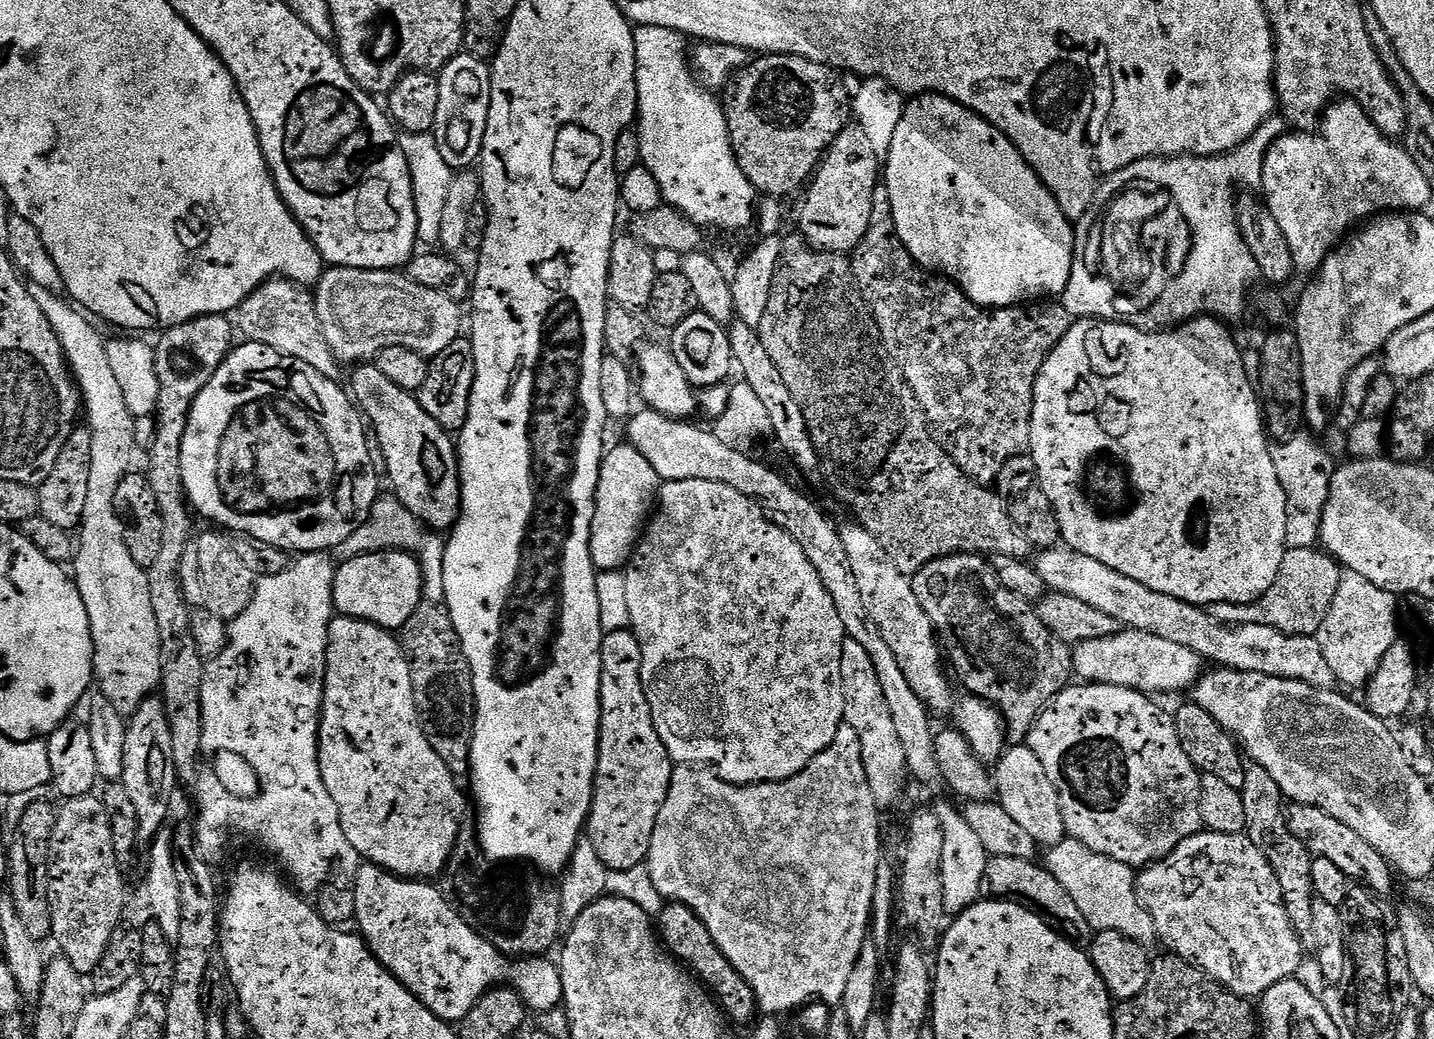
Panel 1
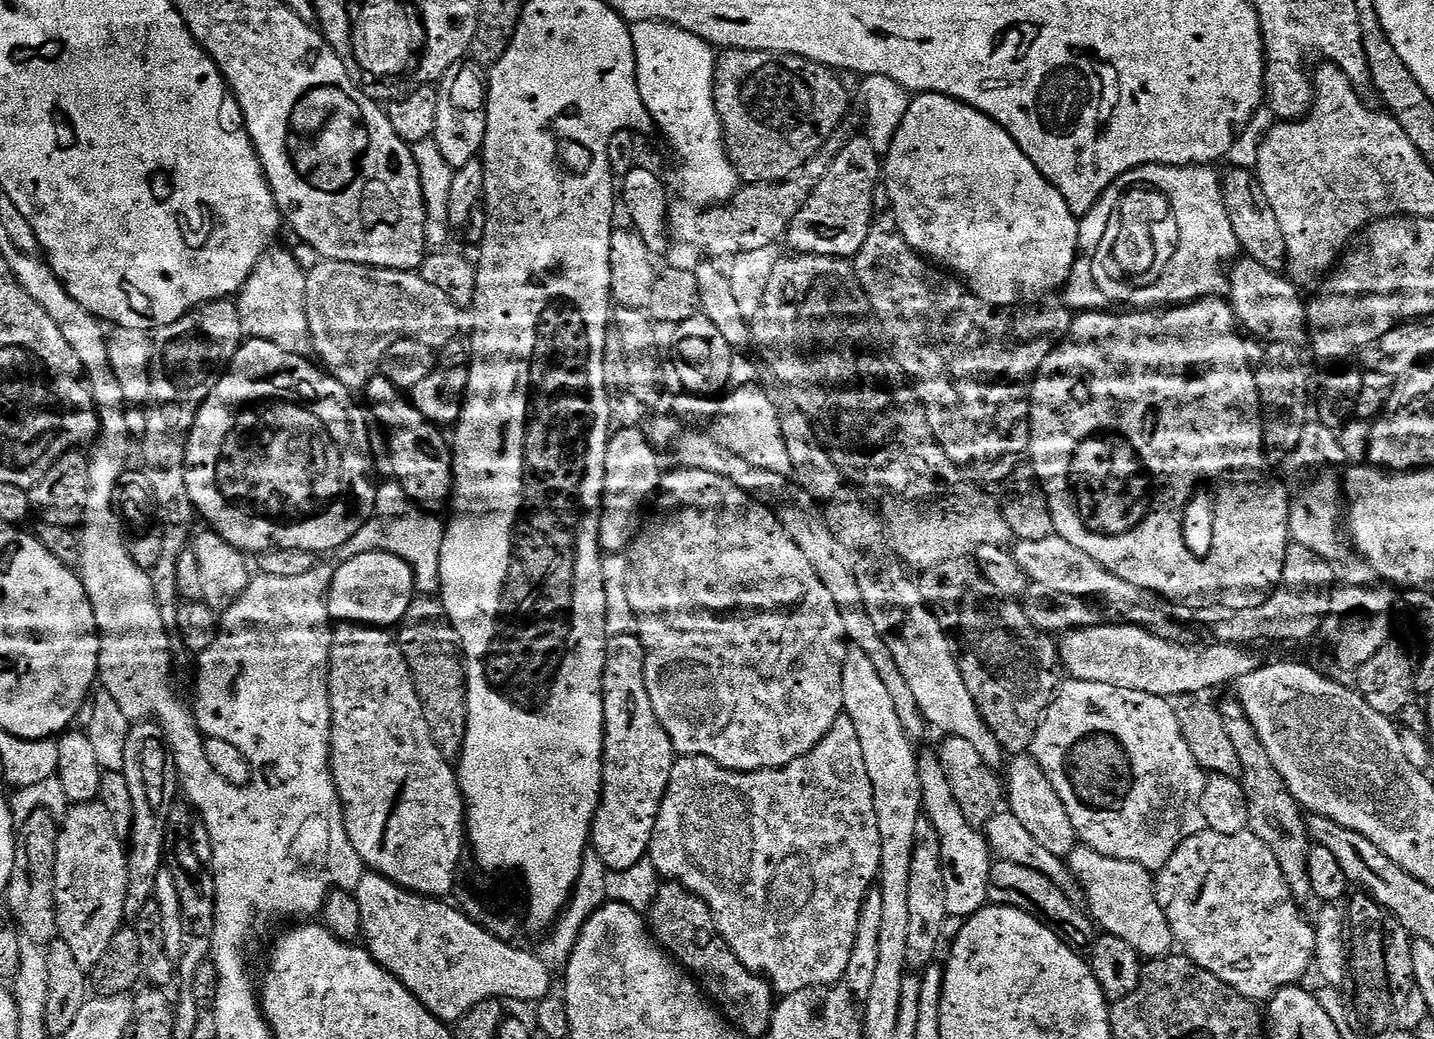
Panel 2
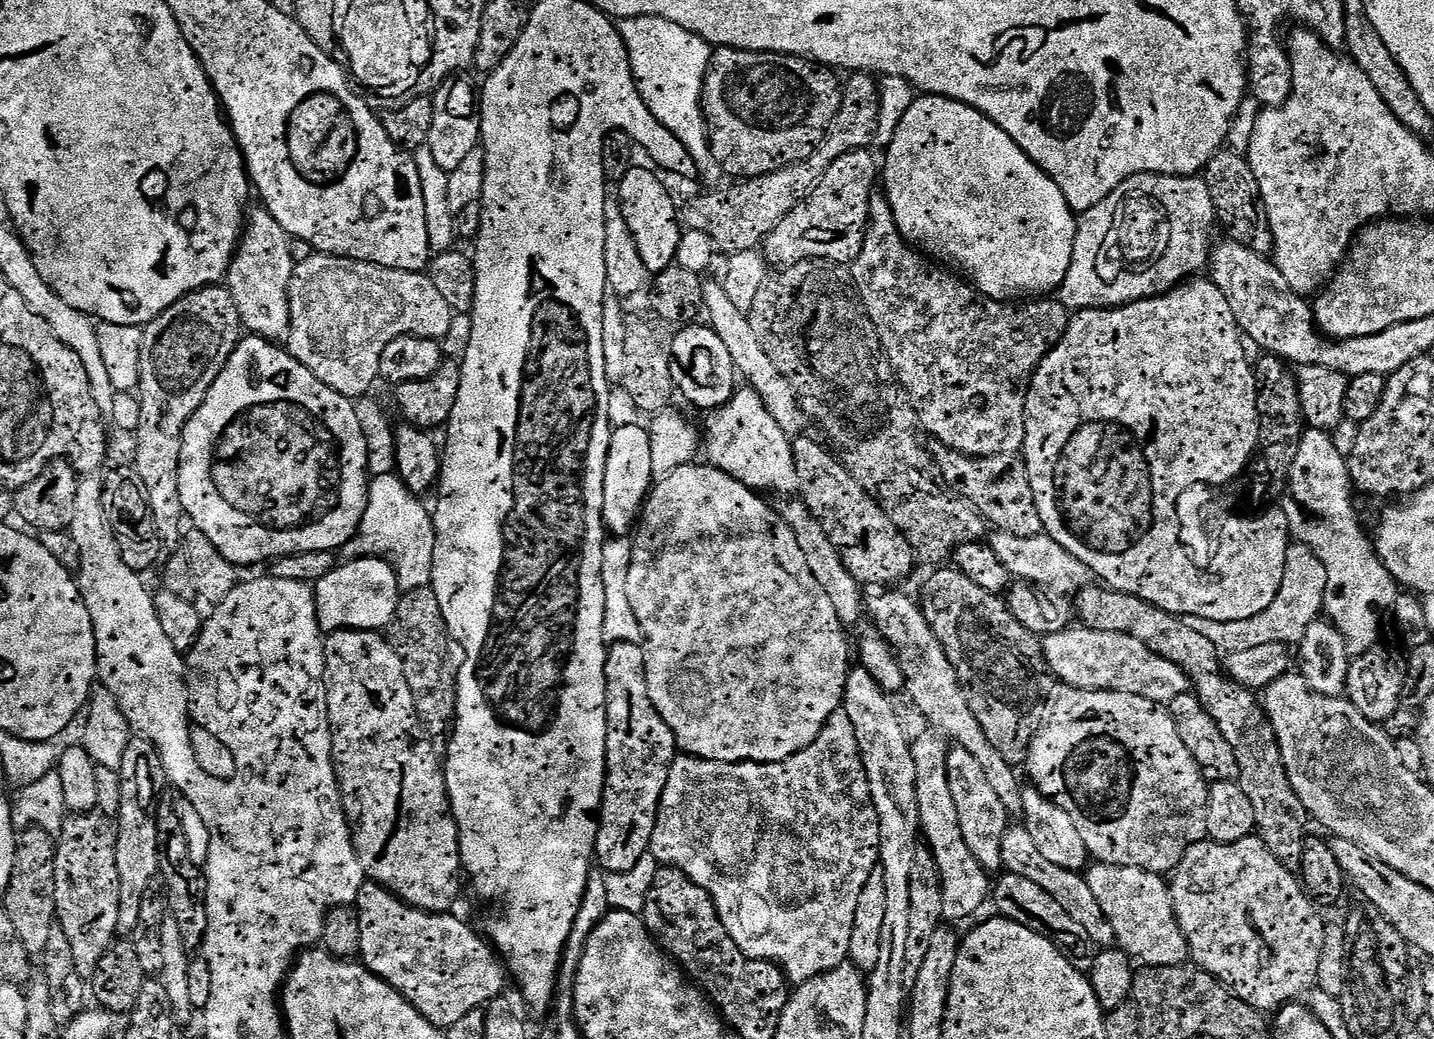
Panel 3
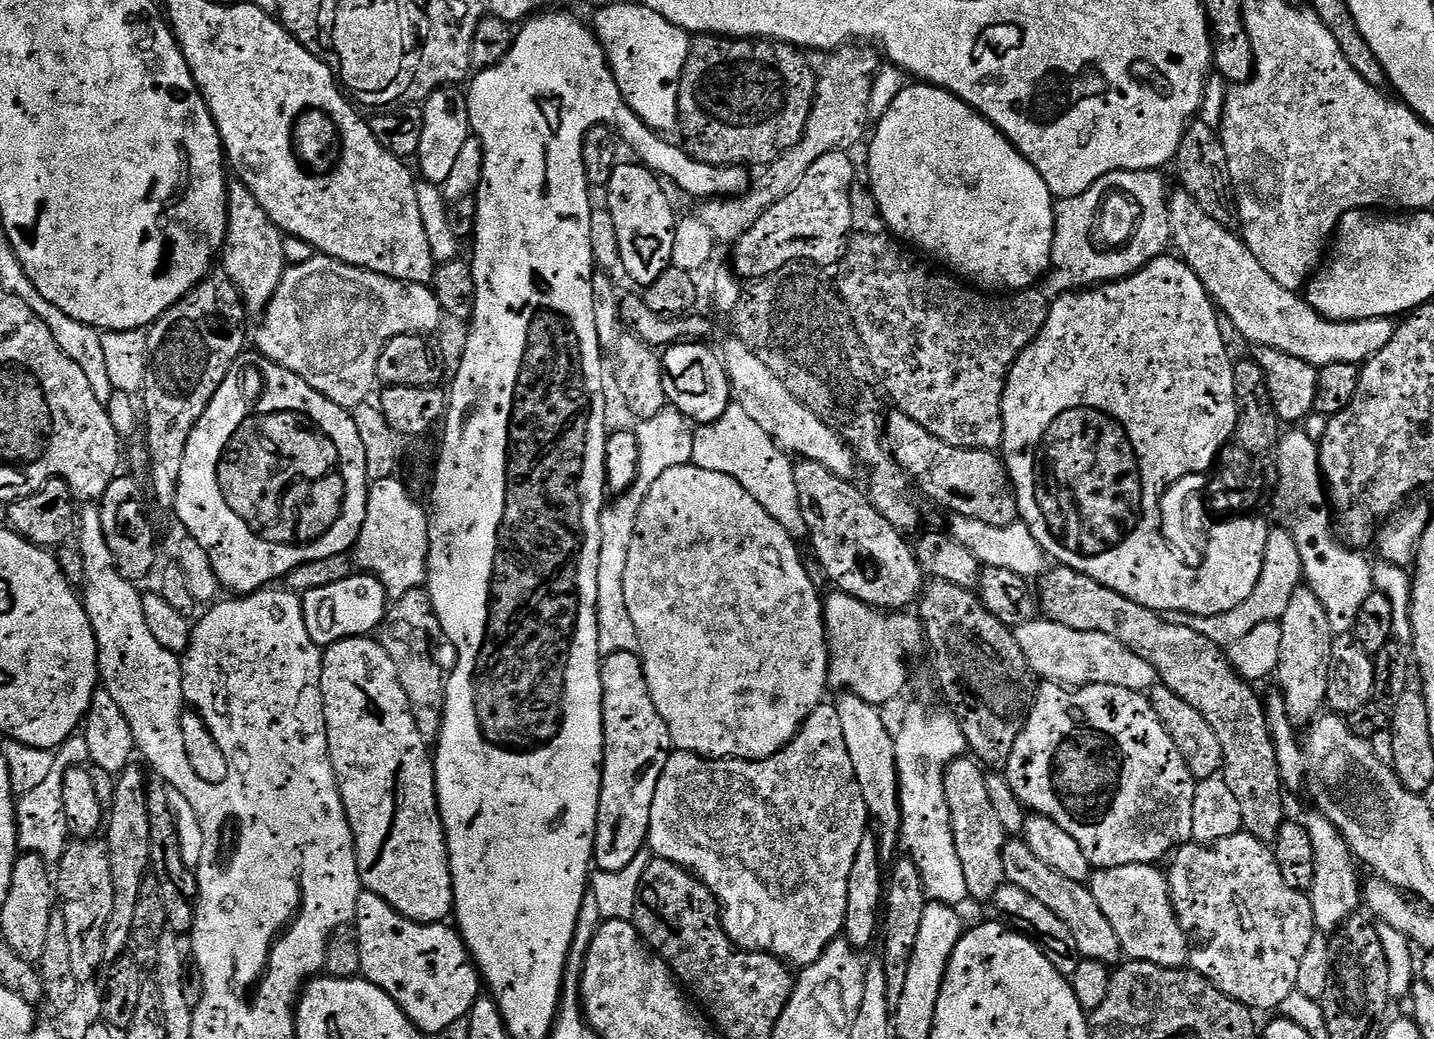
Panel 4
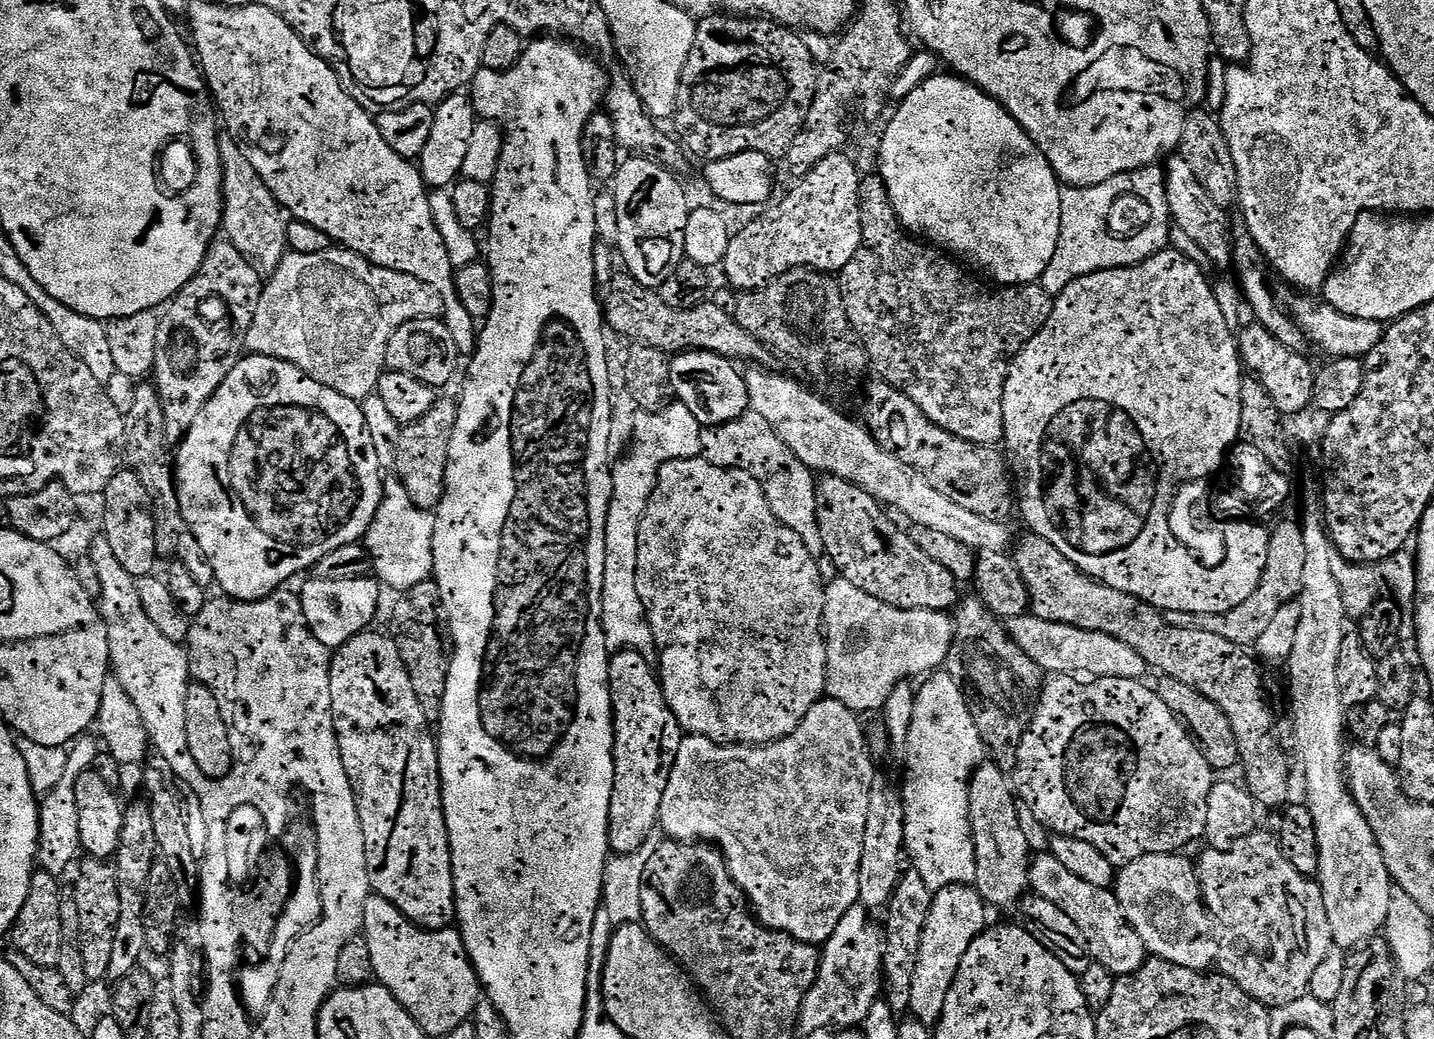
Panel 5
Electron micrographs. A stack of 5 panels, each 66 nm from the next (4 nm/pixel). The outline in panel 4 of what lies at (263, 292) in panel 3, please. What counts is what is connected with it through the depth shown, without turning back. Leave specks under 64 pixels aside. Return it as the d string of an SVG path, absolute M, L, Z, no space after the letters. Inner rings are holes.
M236 182L228 188L228 238L222 256L223 271L235 282L249 313L263 313L282 282L286 267L284 240L285 233L269 218L266 210L262 210L258 198L254 198L244 183Z

